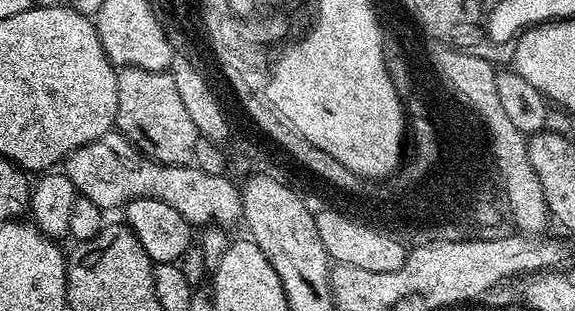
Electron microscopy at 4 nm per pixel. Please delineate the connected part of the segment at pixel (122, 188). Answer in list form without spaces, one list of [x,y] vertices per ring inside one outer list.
[[[110,132],[104,134],[99,140],[71,152],[63,163],[63,172],[75,184],[78,195],[87,200],[95,200],[102,210],[112,212],[113,209],[123,208],[131,200],[136,198],[154,198],[163,200],[179,212],[194,228],[205,228],[212,224],[214,227],[230,228],[242,221],[241,214],[241,192],[236,185],[232,186],[228,182],[228,177],[219,175],[208,175],[197,169],[196,165],[188,166],[168,166],[162,162],[155,161],[154,158],[142,154],[132,142],[129,142],[120,132]]]

